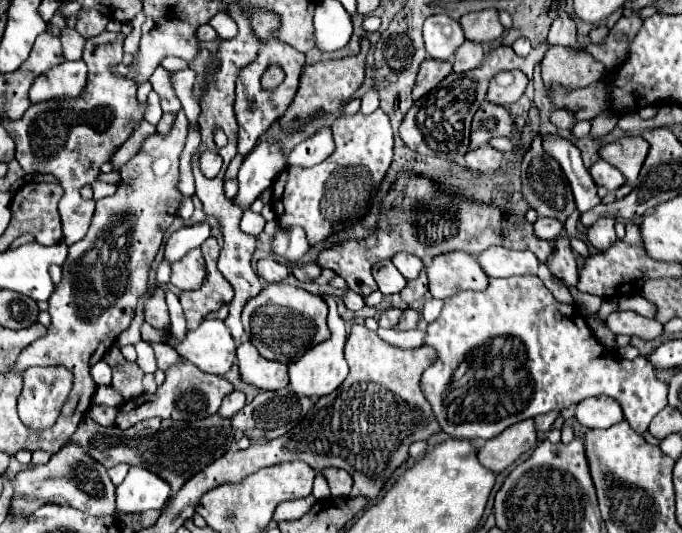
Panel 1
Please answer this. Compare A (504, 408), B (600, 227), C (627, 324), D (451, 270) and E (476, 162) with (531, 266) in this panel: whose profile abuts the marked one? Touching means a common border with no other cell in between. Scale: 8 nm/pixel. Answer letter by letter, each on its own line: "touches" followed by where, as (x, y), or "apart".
A: touches (513, 275)
B: apart
C: apart
D: touches (483, 268)
E: apart

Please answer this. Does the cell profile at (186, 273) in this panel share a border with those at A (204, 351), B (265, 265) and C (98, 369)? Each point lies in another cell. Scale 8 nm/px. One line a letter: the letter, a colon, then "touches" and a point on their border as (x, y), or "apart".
A: apart
B: apart
C: apart

